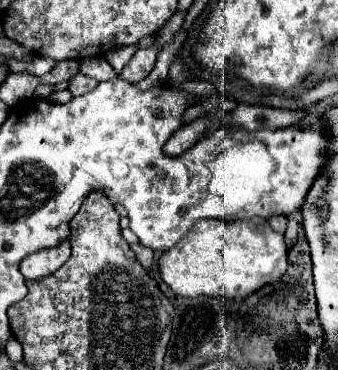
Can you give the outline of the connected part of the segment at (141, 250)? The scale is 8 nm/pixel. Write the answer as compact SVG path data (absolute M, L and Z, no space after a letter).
M132 244L130 246L132 250L134 250L134 254L136 254L136 258L138 258L138 262L150 272L150 268L152 268L152 256L154 256L154 252L150 250L150 248L146 248L146 246L142 246L142 244Z

